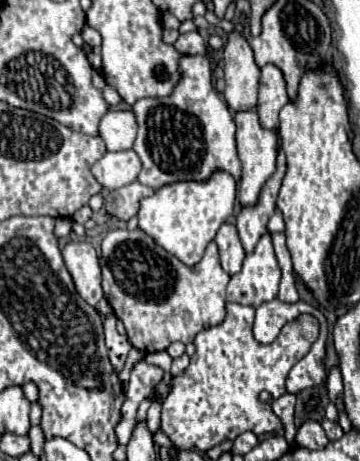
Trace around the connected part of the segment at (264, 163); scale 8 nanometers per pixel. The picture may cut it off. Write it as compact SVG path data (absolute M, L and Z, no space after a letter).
M255 109L237 113L235 123L237 123L237 135L235 135L237 155L243 165L243 179L239 183L239 201L241 201L241 207L253 207L259 199L261 187L275 173L275 167L277 167L277 135L275 131L263 129L259 125L259 117Z

